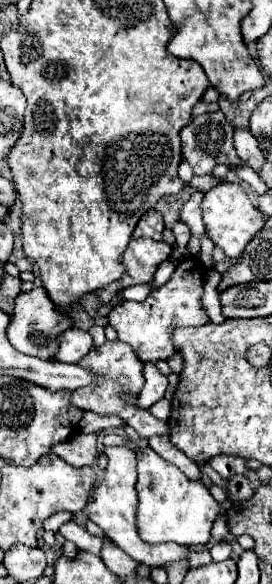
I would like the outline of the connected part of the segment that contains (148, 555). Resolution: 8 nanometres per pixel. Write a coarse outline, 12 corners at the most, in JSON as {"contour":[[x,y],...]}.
{"contour":[[104,448],[108,468],[88,504],[104,536],[150,568],[188,556],[136,532],[136,452]]}

